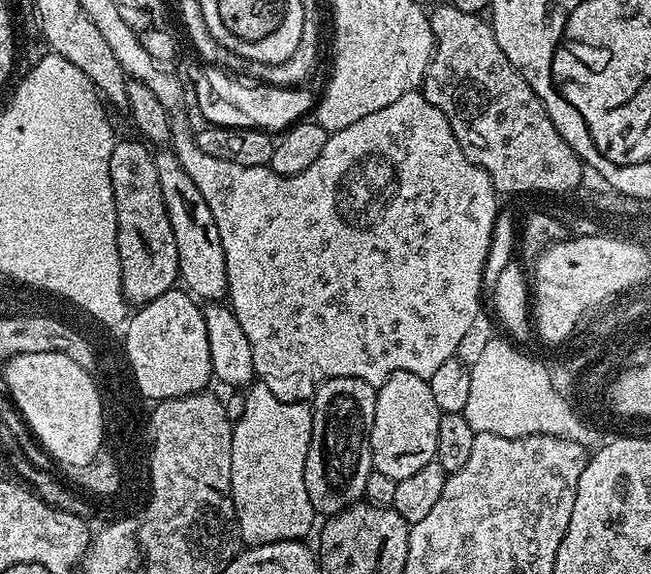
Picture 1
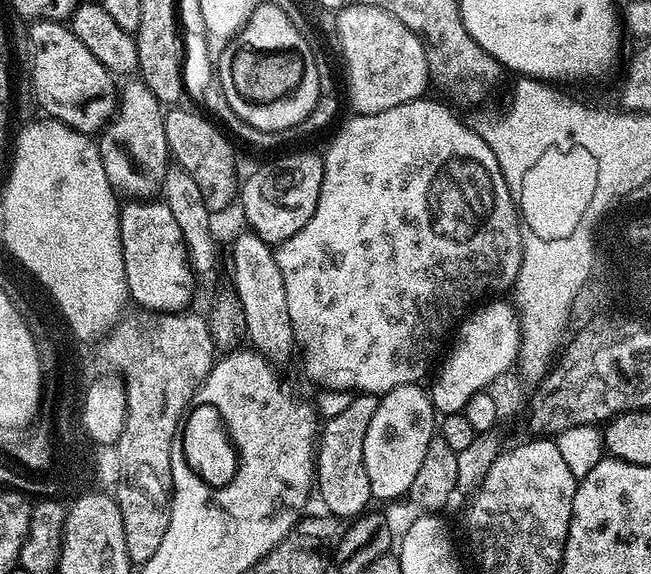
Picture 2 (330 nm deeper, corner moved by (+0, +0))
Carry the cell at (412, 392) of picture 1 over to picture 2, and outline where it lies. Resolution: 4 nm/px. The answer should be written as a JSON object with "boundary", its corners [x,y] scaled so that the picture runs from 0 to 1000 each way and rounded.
{"boundary":[[[645,669],[611,672],[578,699],[575,728],[568,728],[568,744],[562,749],[562,770],[556,770],[556,798],[562,833],[568,833],[568,854],[579,873],[625,866],[664,761],[671,758],[673,720],[664,709],[662,688],[648,678]]]}

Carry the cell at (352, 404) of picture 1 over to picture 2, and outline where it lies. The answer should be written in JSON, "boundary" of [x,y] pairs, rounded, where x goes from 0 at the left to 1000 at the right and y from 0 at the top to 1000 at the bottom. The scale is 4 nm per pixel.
{"boundary":[[[547,686],[542,688],[538,707],[531,714],[525,716],[525,721],[515,723],[504,730],[499,730],[495,739],[495,751],[488,760],[488,779],[485,784],[485,821],[482,824],[482,843],[488,852],[488,864],[492,857],[492,871],[499,878],[502,890],[516,901],[524,902],[547,902],[555,897],[567,883],[565,876],[573,876],[575,866],[568,854],[568,833],[562,833],[562,812],[559,810],[559,800],[556,798],[556,770],[562,770],[562,749],[568,744],[568,728],[575,728],[575,714],[578,713],[579,692],[571,686]]]}

